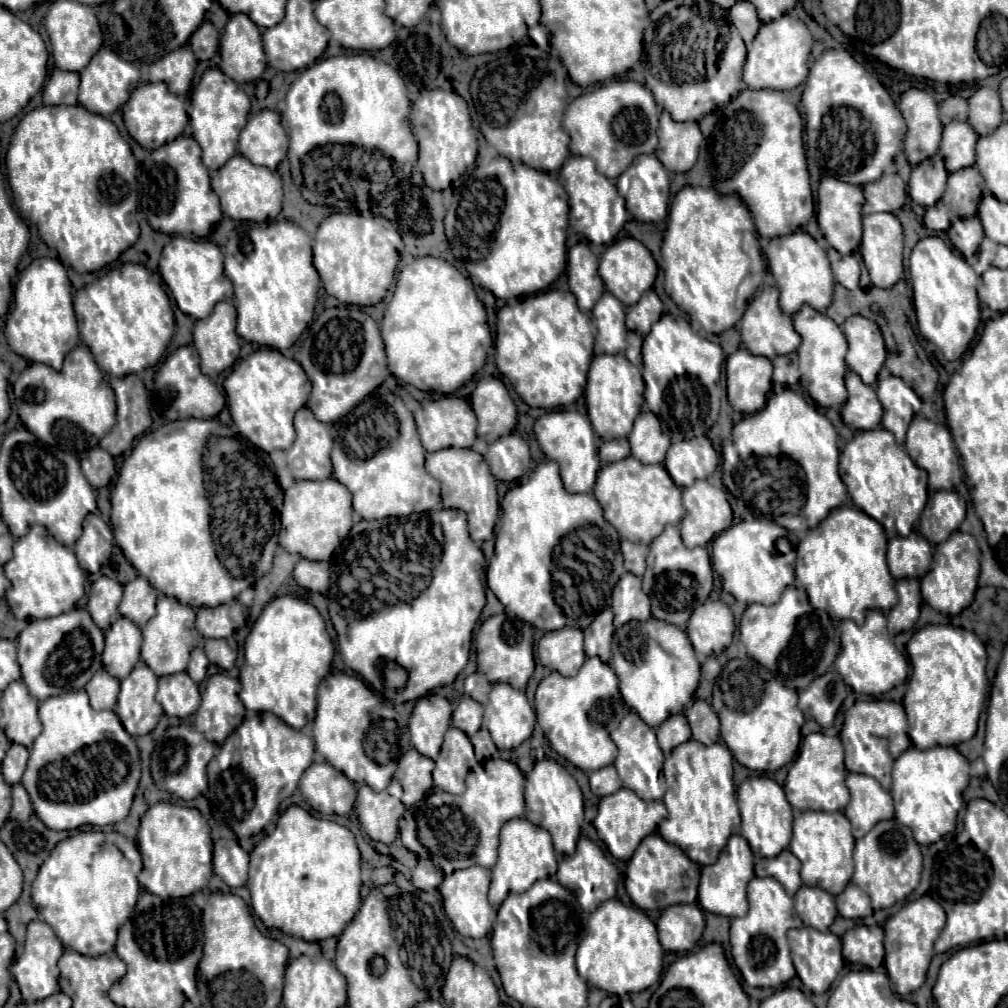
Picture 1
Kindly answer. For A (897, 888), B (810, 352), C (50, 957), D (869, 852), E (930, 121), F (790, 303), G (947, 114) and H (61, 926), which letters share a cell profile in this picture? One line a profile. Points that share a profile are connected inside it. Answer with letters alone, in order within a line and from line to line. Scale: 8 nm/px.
A D
B
C
E
F
G
H

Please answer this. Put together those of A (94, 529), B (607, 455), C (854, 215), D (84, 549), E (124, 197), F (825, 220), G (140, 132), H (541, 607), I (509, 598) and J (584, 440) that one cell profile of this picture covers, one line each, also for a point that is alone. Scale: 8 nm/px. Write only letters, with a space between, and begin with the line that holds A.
A D
B
C F
E
G
H I
J

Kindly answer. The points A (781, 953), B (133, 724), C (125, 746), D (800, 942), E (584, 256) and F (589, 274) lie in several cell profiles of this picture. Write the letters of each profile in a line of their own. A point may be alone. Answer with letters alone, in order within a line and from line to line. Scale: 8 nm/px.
A
B
C
D
E F

